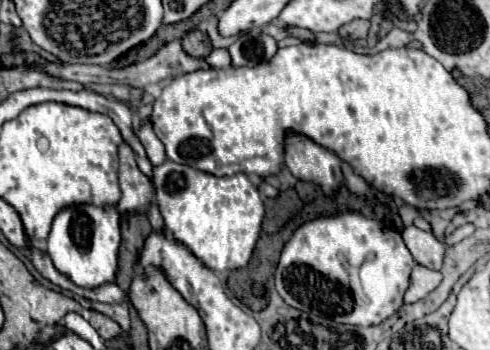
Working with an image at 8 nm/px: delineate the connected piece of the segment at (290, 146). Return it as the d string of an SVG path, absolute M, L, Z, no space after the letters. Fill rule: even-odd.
M297 132L285 136L285 166L295 178L319 184L325 194L343 184L339 156Z

